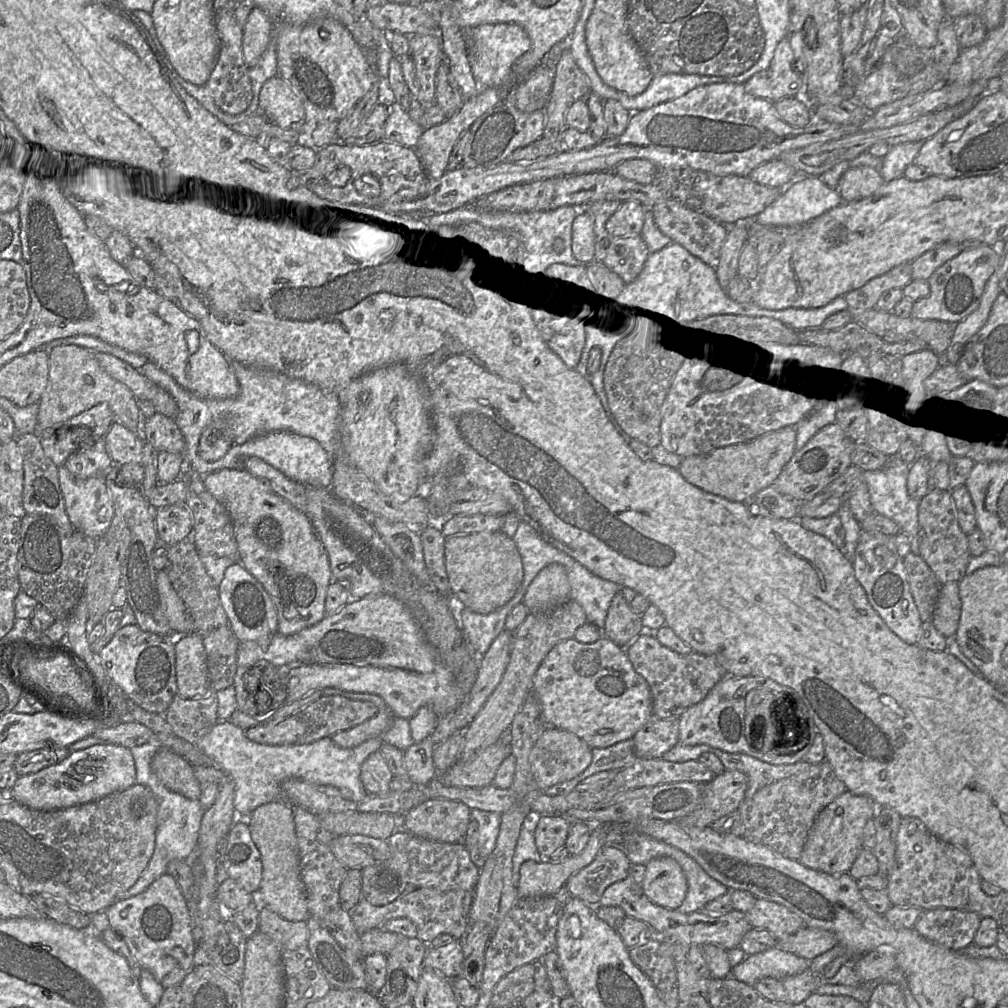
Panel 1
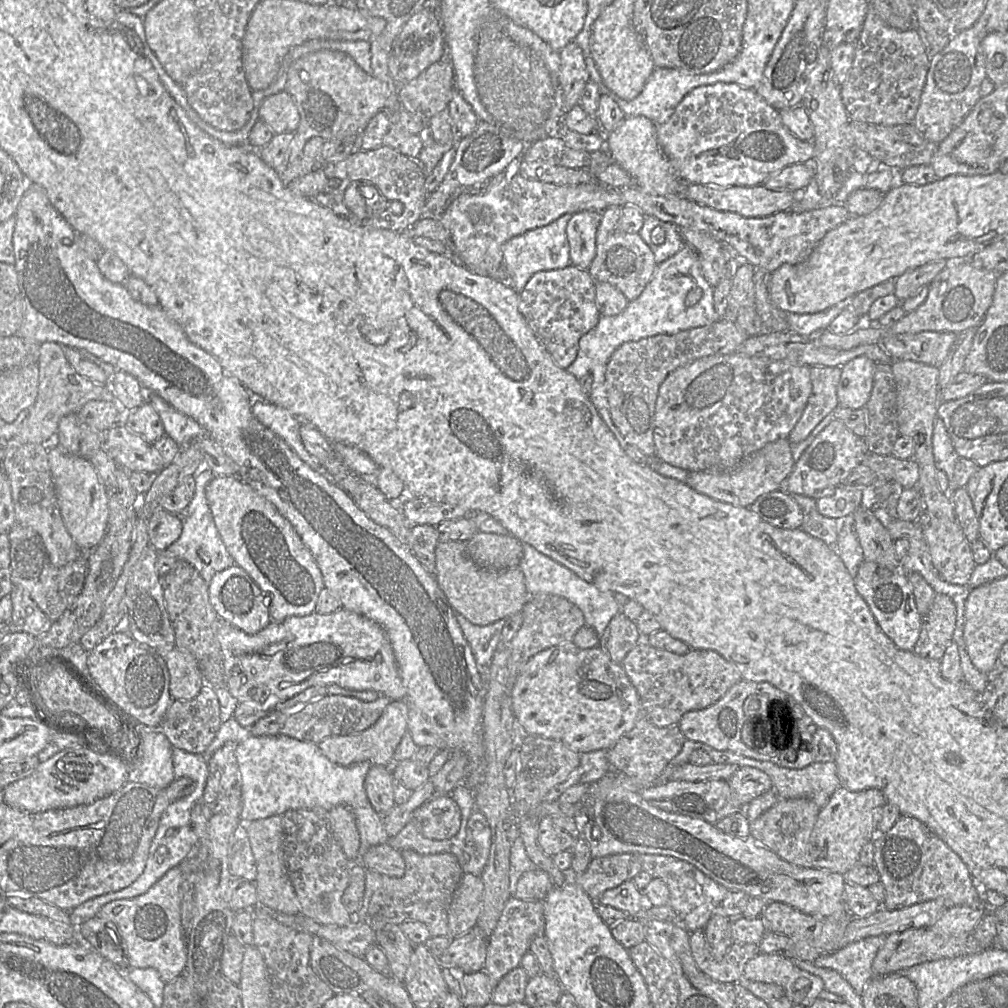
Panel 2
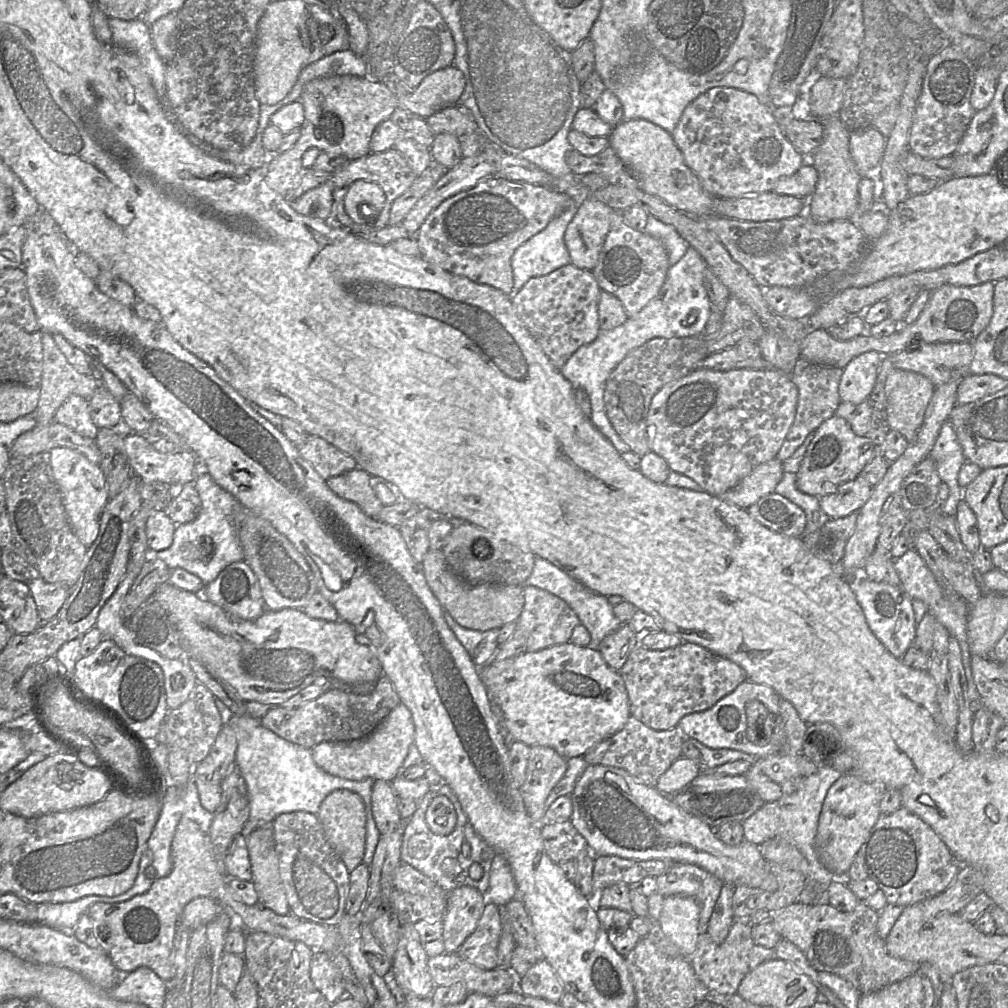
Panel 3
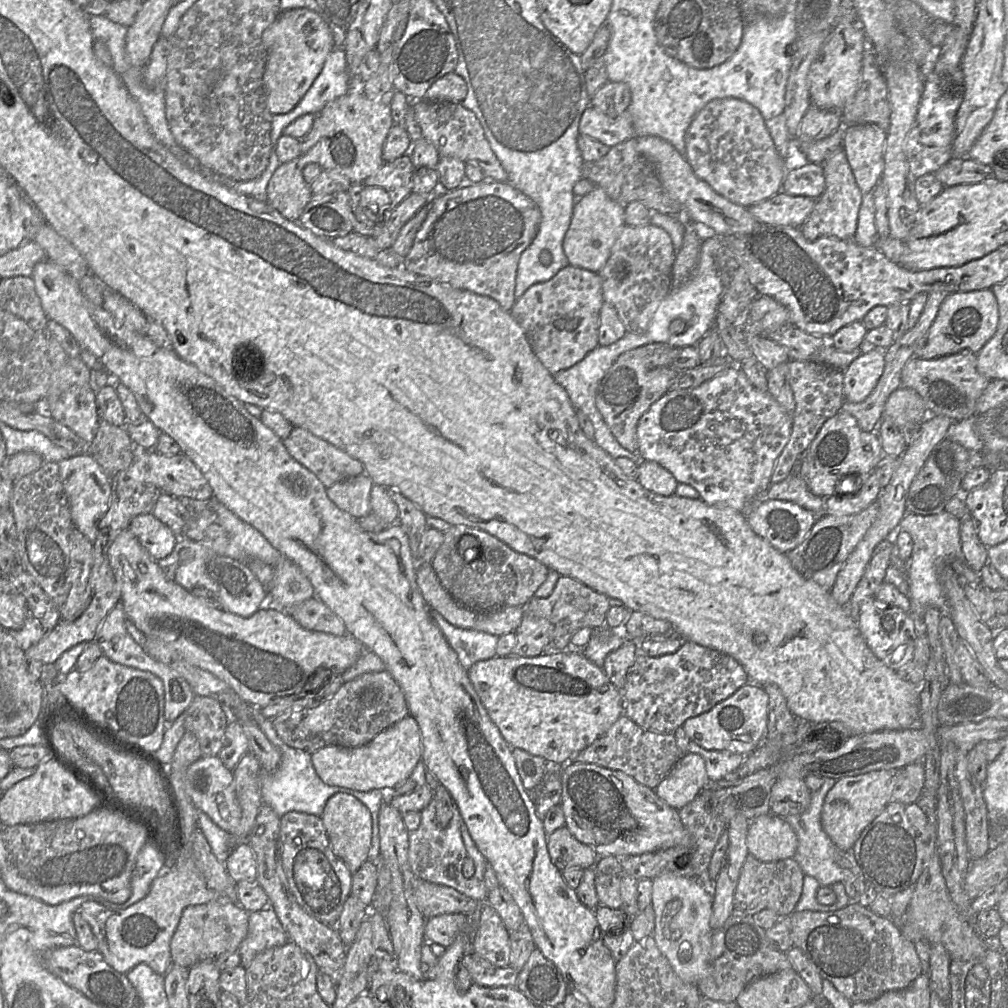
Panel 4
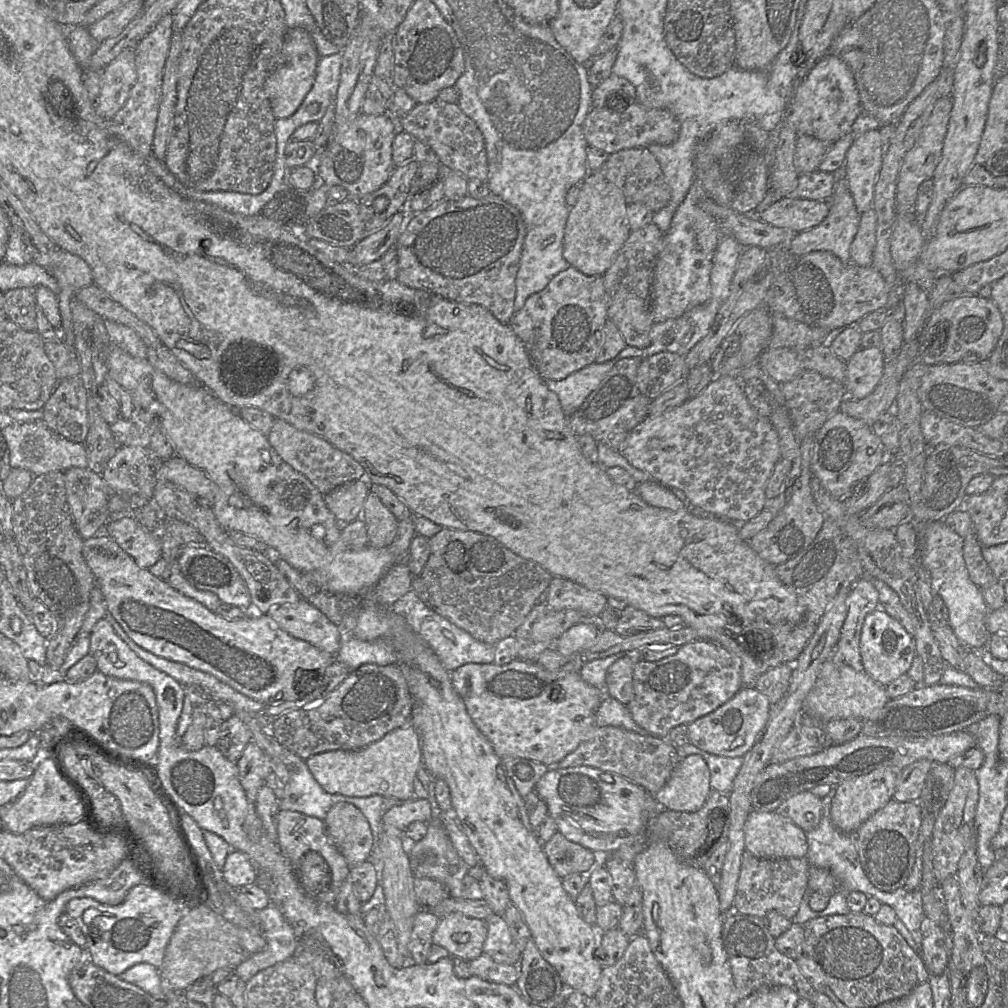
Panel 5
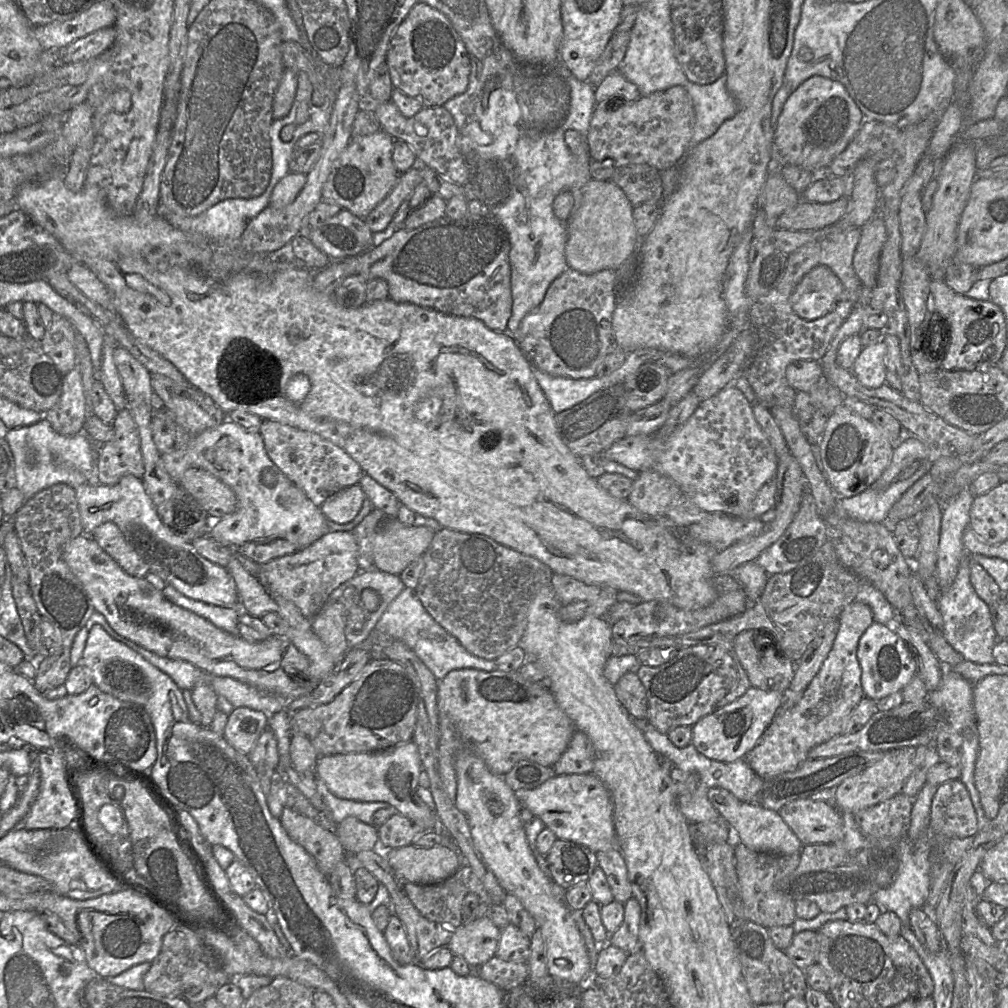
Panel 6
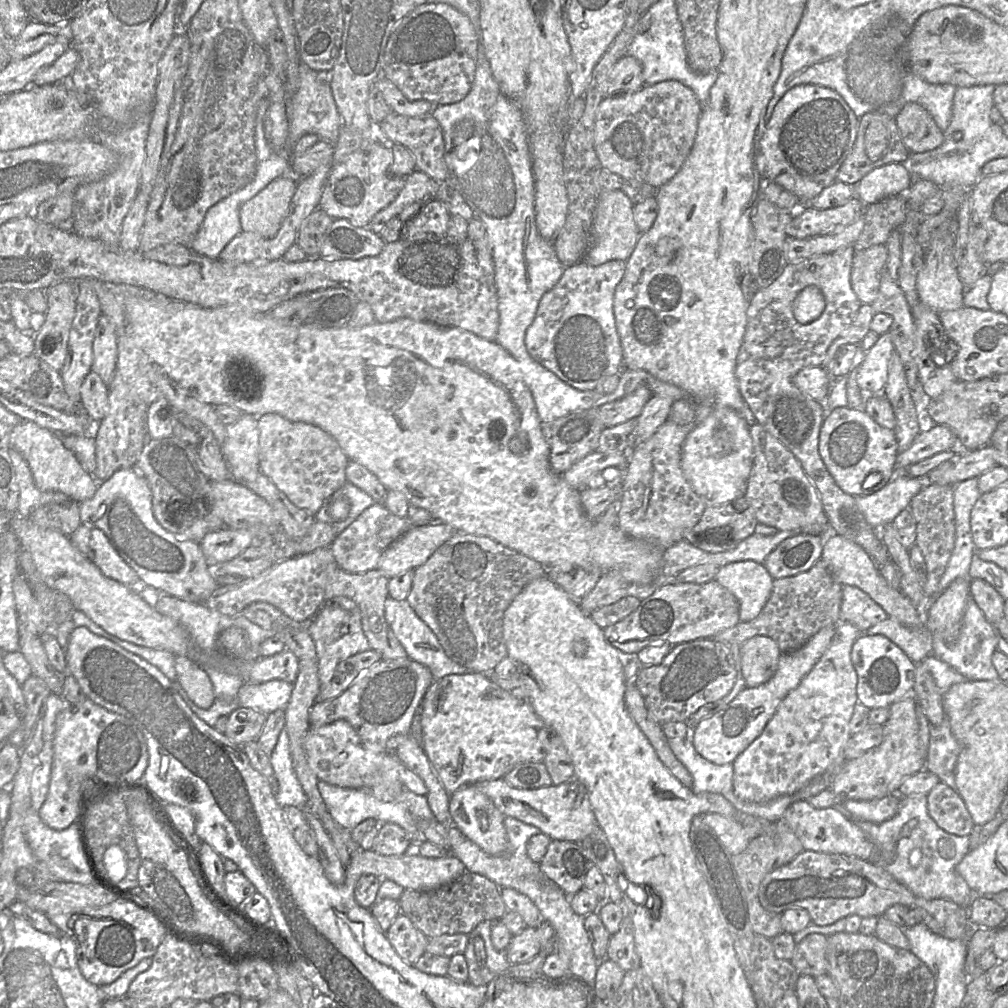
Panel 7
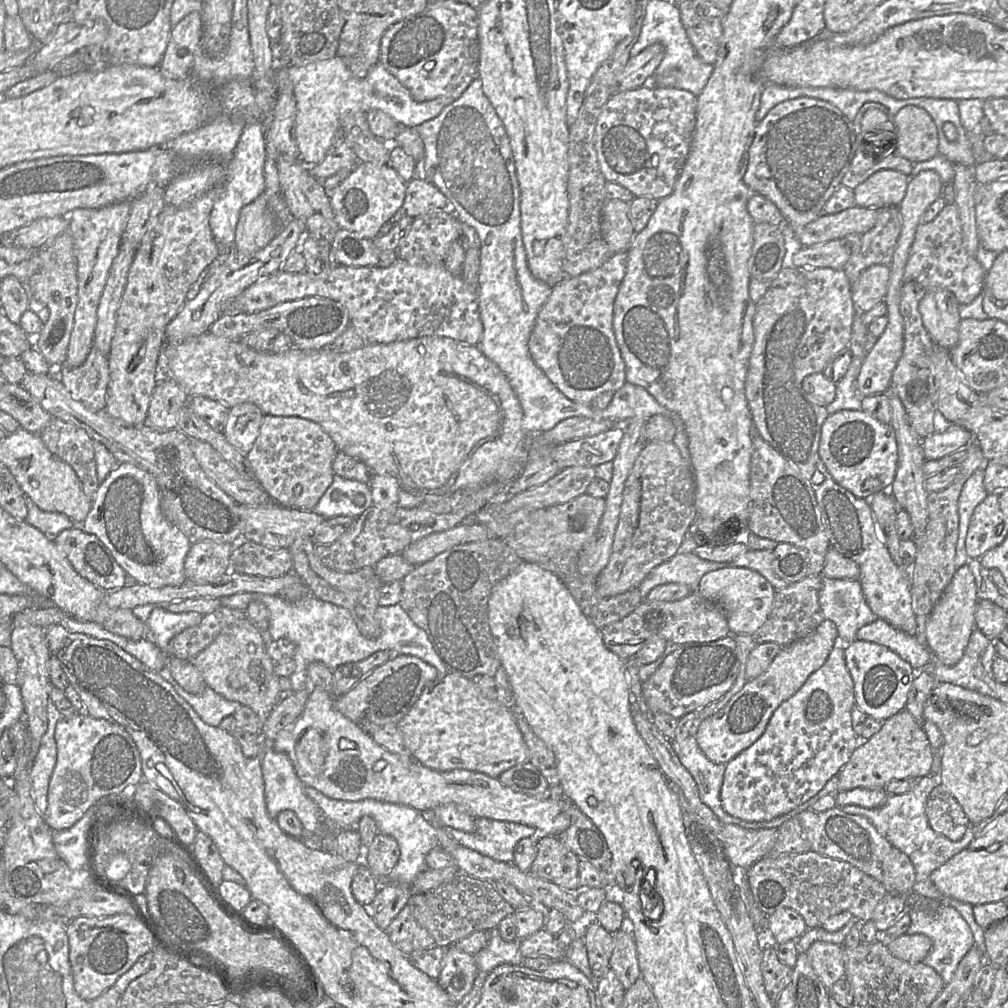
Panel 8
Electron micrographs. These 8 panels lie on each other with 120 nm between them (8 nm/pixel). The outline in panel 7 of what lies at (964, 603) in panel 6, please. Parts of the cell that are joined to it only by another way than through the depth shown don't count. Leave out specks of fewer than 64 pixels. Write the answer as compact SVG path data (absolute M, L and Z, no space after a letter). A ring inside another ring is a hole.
M969 597L962 618L958 638L953 645L946 645L938 633L933 634L932 654L967 680L999 680L999 675L992 664L992 654L997 649L997 637L994 626L989 623L973 598Z

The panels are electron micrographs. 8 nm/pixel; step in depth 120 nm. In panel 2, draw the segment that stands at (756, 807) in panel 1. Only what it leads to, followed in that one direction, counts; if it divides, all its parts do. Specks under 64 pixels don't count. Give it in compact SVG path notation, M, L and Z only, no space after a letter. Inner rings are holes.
M812 798L779 799L758 818L749 822L750 836L788 863L813 868L809 840L820 810Z

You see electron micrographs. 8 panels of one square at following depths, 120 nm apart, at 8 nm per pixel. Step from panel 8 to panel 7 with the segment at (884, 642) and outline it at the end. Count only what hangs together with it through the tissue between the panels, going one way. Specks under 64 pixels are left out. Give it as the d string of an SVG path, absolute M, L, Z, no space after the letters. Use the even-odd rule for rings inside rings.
M887 617L865 633L887 637L916 664L922 662L933 651L933 634L925 626L909 627Z

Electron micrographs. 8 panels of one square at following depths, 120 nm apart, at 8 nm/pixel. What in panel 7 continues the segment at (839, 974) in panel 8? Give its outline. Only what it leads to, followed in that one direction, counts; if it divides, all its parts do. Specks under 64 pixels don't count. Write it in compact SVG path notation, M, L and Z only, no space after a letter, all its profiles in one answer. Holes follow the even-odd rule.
M812 933L796 944L791 963L799 975L817 977L828 974L827 936Z

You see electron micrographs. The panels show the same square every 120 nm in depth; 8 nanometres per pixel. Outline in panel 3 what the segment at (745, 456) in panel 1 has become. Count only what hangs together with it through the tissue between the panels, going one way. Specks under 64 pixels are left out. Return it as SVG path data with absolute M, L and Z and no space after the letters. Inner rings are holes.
M777 457L757 465L746 477L720 497L736 506L747 509L761 497L774 492L782 479L783 462Z

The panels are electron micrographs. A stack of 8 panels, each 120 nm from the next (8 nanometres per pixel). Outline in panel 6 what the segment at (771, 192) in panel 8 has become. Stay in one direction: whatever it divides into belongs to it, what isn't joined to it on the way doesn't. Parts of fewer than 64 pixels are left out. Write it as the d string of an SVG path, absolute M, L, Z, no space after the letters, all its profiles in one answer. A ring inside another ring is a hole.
M814 75L805 80L803 83L801 83L797 89L788 97L786 100L783 109L781 111L781 114L778 118L778 121L776 123L776 126L774 128L774 134L773 134L773 158L777 161L777 165L781 167L784 165L795 165L800 166L802 168L805 168L809 171L811 171L814 175L814 180L819 178L826 178L830 175L829 171L827 170L828 166L832 162L832 160L839 155L847 146L848 144L853 140L853 138L858 133L860 127L862 126L863 122L865 121L865 117L863 116L861 110L856 105L856 103L853 101L853 99L848 94L845 87L837 81L819 76Z

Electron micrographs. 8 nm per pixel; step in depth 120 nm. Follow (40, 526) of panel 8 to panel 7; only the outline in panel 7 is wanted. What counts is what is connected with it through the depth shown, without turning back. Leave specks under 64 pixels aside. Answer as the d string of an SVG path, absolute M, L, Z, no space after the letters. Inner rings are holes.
M9 448L9 455L15 469L16 481L19 487L17 509L19 516L28 519L29 515L40 506L46 504L60 504L70 500L61 492L39 490L34 483L29 465L22 455L13 448Z

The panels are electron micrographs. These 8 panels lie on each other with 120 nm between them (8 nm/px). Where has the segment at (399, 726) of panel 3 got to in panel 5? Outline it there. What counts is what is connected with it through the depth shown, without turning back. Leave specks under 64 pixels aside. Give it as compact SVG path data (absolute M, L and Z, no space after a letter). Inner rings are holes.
M412 724L387 733L359 750L330 750L311 756L306 763L316 781L330 794L368 797L375 794L401 802L414 795L414 780L423 765L420 736Z

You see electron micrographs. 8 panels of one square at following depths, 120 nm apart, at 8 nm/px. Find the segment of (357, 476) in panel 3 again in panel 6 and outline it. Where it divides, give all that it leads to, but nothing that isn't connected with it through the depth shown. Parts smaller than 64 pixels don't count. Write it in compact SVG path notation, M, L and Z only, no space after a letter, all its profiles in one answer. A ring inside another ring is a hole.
M359 484L342 489L320 506L324 516L337 524L351 522L360 512L366 495Z

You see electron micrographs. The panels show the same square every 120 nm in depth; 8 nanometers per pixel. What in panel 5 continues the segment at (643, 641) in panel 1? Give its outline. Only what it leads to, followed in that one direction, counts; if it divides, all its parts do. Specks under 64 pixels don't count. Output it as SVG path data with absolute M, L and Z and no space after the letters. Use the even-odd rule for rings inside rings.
M697 639L695 641L680 646L675 654L665 657L659 661L655 662L637 661L634 665L634 671L633 671L633 688L634 688L634 697L632 701L627 705L627 709L629 710L634 722L638 726L646 730L649 735L658 738L667 738L668 733L674 727L678 725L688 725L689 723L695 721L696 719L713 712L718 707L726 703L729 699L731 699L741 689L740 662L734 653L729 652L727 649L723 648L719 644L713 641Z

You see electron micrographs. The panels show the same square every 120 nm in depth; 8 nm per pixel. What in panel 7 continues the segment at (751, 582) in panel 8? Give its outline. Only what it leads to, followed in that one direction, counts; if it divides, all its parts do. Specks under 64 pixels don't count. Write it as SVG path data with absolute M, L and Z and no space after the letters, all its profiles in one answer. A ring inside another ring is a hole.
M750 560L720 566L714 580L737 599L741 622L751 621L758 616L773 586L773 579L765 567Z

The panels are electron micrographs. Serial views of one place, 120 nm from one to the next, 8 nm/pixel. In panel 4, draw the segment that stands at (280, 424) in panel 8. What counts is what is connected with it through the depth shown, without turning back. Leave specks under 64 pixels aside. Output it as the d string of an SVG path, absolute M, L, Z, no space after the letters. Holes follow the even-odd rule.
M293 427L283 443L292 458L311 471L326 488L365 472L359 460L304 428Z

